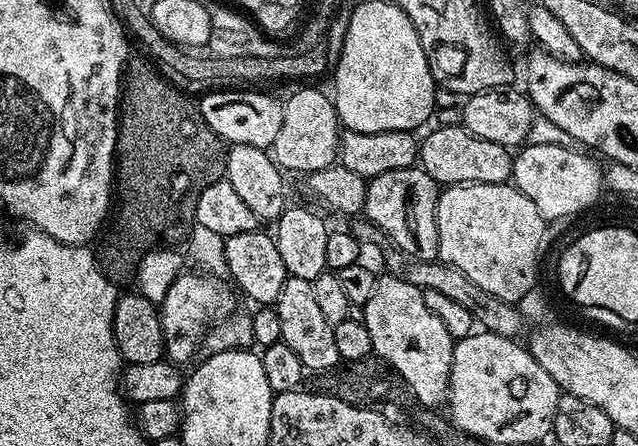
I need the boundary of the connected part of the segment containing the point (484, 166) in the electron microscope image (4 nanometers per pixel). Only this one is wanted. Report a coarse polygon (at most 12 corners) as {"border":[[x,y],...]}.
{"border":[[463,124],[420,141],[419,168],[441,187],[512,180],[509,146]]}

